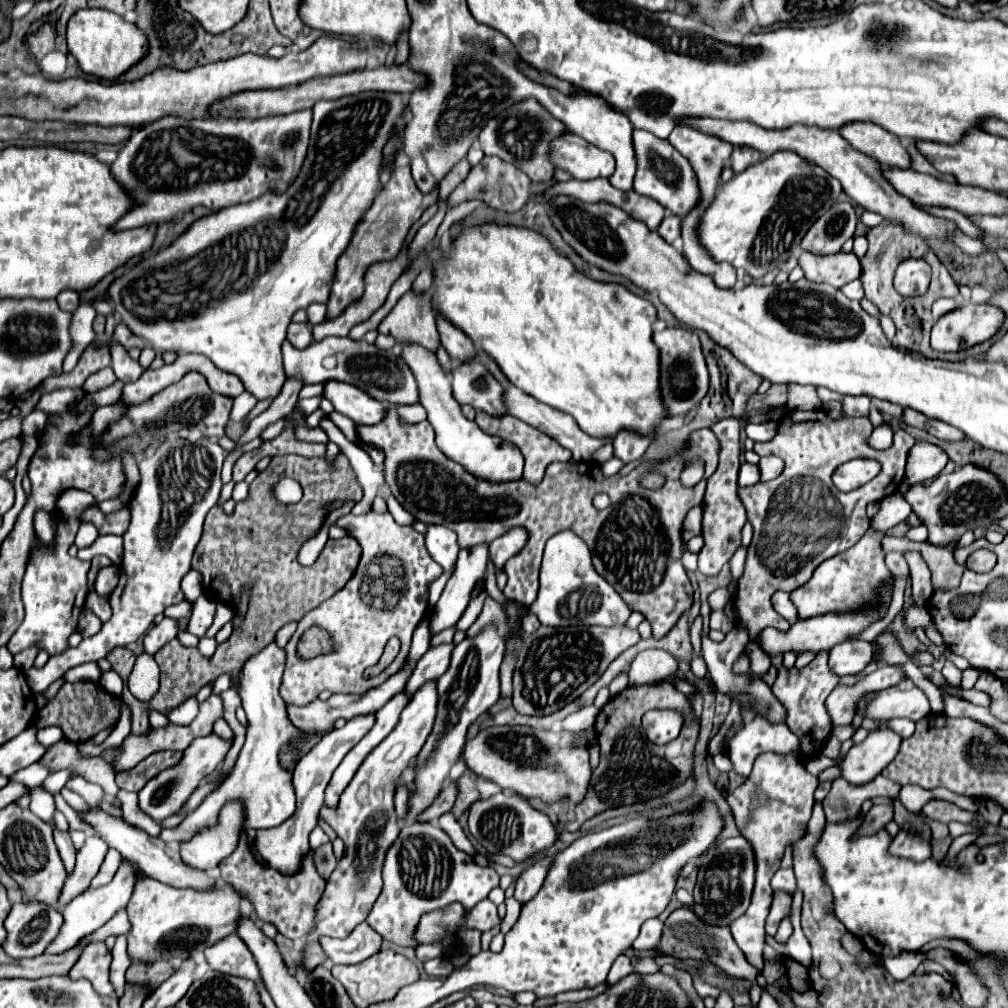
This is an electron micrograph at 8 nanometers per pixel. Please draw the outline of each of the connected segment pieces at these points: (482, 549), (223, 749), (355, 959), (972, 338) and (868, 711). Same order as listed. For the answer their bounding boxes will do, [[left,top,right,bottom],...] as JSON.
[[430,544,488,636],[138,734,232,822],[320,922,382,964],[930,304,1006,352],[856,680,930,720]]

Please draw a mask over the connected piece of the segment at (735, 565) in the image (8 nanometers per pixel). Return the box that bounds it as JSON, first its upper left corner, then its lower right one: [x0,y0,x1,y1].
[730,546,746,580]

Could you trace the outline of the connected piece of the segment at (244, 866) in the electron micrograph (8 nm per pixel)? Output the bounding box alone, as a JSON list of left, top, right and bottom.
[218,832,326,940]

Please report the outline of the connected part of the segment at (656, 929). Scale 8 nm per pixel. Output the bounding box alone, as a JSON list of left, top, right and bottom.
[632,918,664,950]

